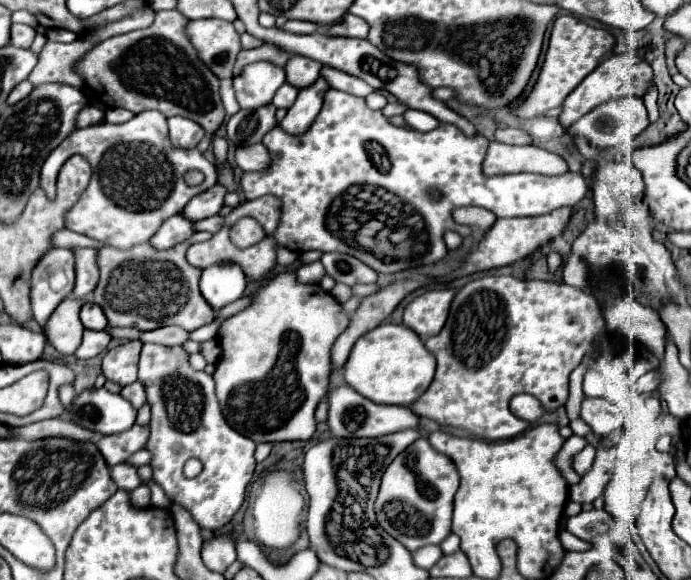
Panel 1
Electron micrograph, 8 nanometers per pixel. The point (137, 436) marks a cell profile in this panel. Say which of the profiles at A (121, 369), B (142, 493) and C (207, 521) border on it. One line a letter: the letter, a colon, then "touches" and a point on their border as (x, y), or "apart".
A: apart
B: apart
C: touches (148, 436)

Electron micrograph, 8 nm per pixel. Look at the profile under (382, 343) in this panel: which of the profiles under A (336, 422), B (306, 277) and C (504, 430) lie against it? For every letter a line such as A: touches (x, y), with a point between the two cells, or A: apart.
A: touches (374, 401)
B: apart
C: touches (434, 371)

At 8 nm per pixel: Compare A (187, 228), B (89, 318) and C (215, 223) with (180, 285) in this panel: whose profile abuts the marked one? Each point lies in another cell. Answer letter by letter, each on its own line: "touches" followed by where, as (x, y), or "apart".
A: touches (170, 247)
B: touches (102, 310)
C: touches (205, 231)

